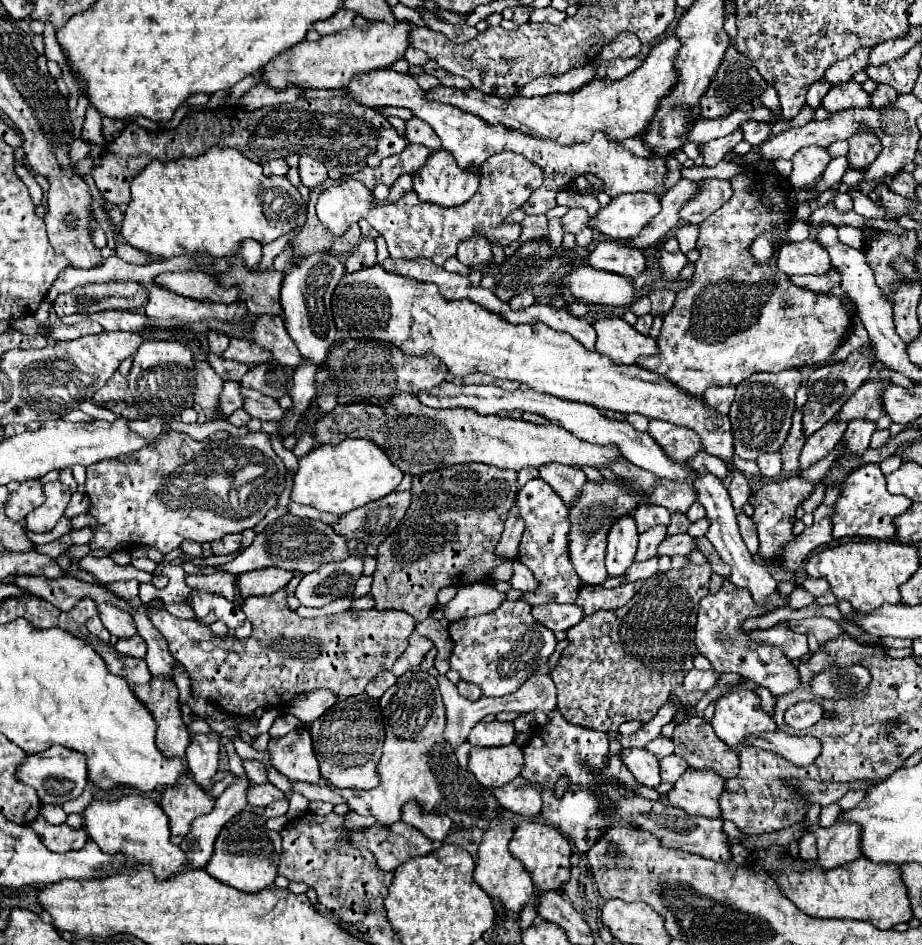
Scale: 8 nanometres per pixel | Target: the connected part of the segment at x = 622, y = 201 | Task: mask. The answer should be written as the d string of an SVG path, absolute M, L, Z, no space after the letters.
M627 193L613 197L607 207L601 207L599 213L589 219L587 227L611 239L627 241L637 237L655 213L659 213L659 197L651 193Z

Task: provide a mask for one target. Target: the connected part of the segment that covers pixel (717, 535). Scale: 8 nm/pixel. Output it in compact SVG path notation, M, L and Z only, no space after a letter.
M695 473L695 489L697 489L697 501L705 507L705 517L709 519L709 529L705 533L705 537L711 541L711 545L717 549L719 557L731 565L731 577L729 581L733 581L737 587L745 587L751 591L753 595L753 601L763 605L767 595L773 593L777 589L777 581L771 577L771 573L767 571L767 567L761 567L757 565L753 559L751 559L751 553L747 551L741 535L739 535L739 525L737 525L737 515L731 507L731 499L729 499L729 493L727 489L723 487L723 483L713 477L713 475L699 475Z

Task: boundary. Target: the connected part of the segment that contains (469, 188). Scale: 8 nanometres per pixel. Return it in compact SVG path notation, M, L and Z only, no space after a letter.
M447 151L431 153L423 167L413 173L413 191L421 201L441 207L457 207L473 197L479 173L461 171Z

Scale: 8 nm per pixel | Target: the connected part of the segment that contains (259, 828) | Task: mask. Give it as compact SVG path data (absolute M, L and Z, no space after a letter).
M243 809L239 815L235 815L221 829L205 871L209 871L209 875L217 881L245 893L259 893L273 885L281 857L281 835L267 829L265 821L265 817L255 815L251 809Z

